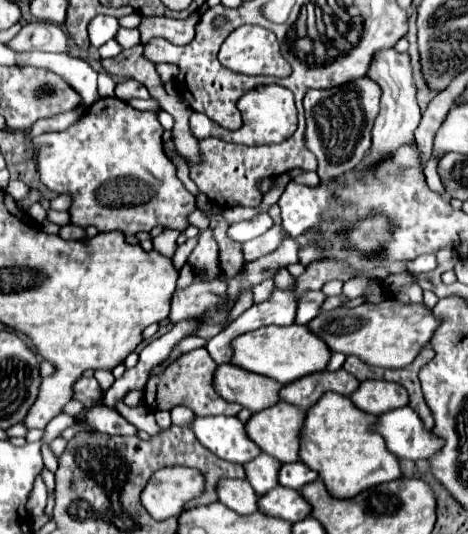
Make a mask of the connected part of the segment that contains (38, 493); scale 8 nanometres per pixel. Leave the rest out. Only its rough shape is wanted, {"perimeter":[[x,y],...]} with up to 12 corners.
{"perimeter":[[38,474],[26,505],[31,517],[44,514],[47,487]]}

